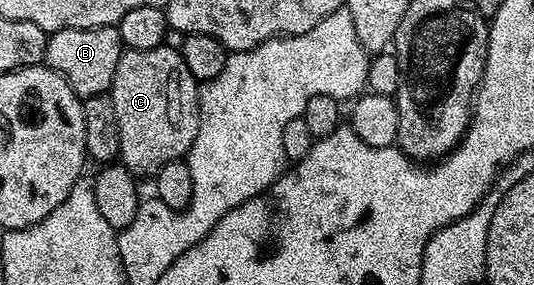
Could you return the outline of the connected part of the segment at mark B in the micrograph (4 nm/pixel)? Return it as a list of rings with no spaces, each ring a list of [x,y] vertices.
[[[119,27],[67,28],[49,35],[43,63],[54,69],[81,98],[105,95],[114,82],[114,70],[118,70],[118,58],[125,46],[120,40]]]

